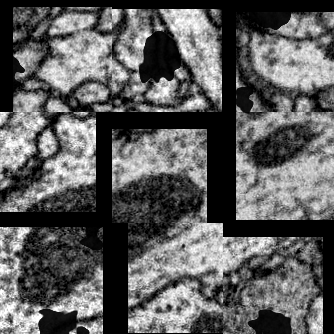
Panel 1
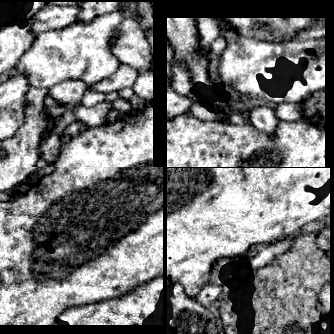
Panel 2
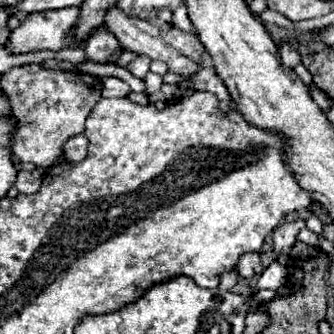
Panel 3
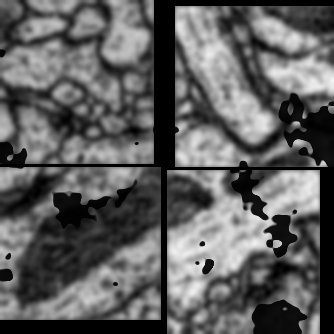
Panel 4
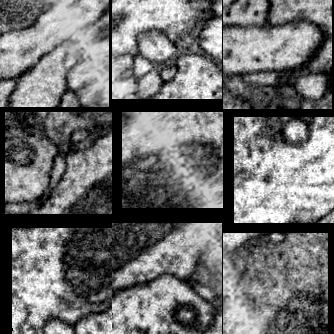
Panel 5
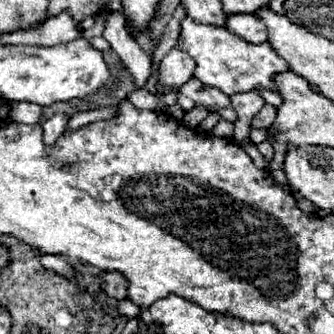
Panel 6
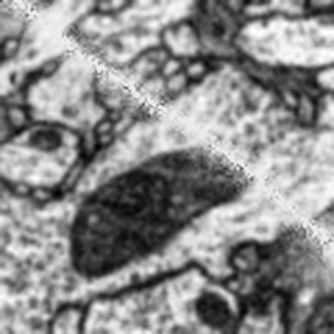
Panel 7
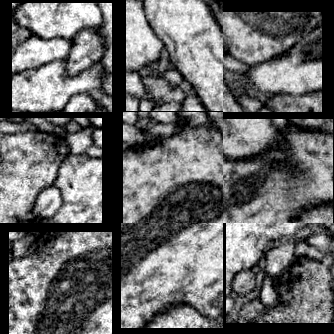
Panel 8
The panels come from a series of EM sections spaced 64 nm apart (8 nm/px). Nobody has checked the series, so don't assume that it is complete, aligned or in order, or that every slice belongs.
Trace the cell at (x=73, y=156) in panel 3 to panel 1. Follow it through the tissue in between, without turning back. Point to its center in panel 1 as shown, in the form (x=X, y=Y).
(x=48, y=142)

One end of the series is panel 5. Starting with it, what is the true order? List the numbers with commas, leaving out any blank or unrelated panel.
5, 7, 6, 2, 1, 4, 8, 3

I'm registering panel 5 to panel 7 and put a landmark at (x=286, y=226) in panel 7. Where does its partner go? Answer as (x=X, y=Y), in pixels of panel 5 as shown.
(x=243, y=239)

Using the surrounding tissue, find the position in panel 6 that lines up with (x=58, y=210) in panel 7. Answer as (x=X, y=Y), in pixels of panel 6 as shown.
(x=308, y=232)

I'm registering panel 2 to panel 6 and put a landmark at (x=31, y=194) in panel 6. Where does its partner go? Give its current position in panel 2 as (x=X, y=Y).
(x=299, y=175)

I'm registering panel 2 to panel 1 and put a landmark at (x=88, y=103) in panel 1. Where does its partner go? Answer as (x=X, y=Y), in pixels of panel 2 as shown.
(x=62, y=97)

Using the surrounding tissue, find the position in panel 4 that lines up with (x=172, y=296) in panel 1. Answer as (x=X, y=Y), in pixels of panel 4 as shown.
(x=153, y=298)

